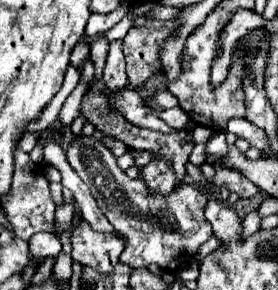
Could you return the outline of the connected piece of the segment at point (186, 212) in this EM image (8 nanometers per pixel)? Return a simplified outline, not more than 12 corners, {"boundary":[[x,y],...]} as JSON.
{"boundary":[[101,136],[67,160],[113,228],[121,262],[177,270],[213,236],[207,196],[186,182],[149,208]]}

